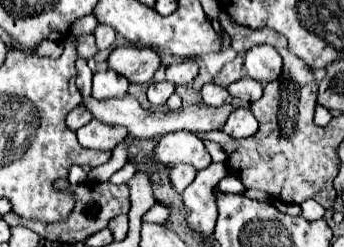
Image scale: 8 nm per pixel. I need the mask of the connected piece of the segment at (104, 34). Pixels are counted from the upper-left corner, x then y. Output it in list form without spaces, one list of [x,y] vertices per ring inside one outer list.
[[[99,25],[99,27],[93,31],[93,35],[95,35],[97,49],[107,49],[107,47],[111,47],[111,43],[115,41],[115,31],[113,31],[113,27],[109,27],[109,25]]]

